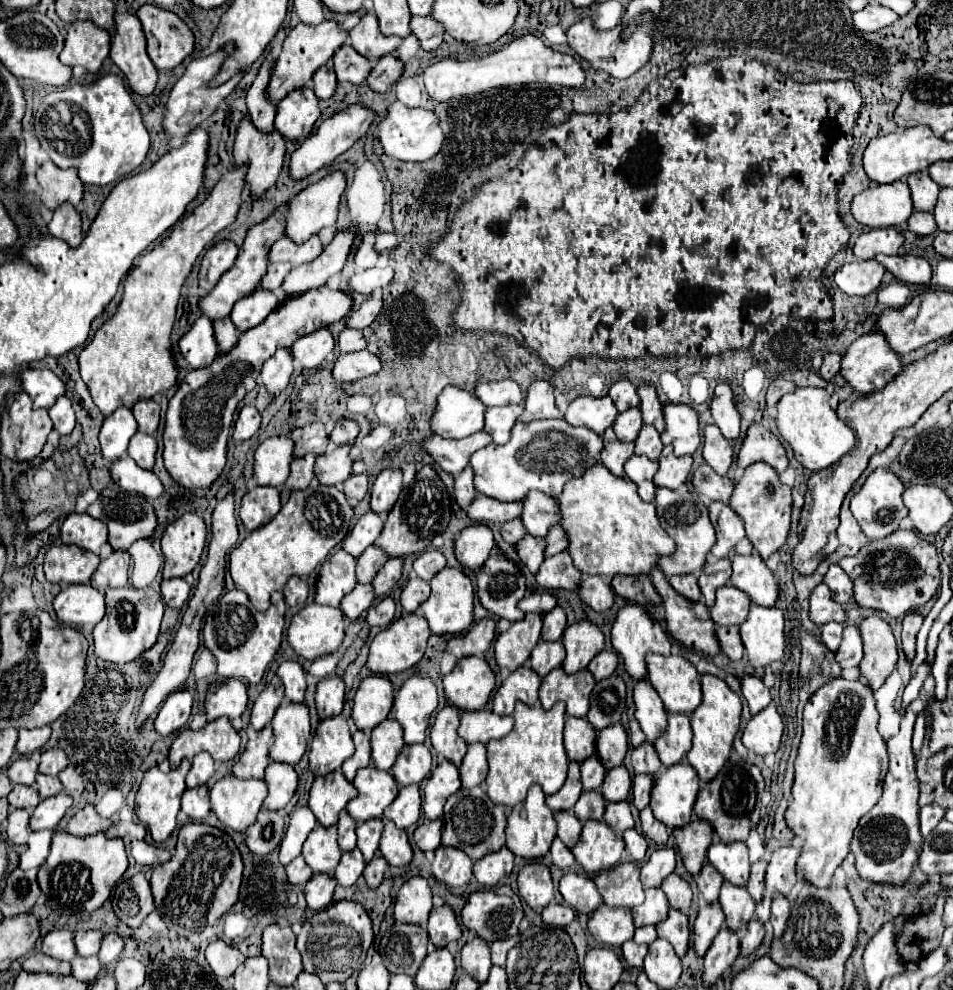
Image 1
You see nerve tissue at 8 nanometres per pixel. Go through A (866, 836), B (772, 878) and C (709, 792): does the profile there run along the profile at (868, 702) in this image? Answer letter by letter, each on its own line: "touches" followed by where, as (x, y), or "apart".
A: touches (877, 799)
B: touches (796, 861)
C: apart

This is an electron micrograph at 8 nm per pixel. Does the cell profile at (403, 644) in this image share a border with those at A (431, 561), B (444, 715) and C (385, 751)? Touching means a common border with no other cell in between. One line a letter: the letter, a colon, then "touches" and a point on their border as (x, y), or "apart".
A: apart
B: apart
C: apart

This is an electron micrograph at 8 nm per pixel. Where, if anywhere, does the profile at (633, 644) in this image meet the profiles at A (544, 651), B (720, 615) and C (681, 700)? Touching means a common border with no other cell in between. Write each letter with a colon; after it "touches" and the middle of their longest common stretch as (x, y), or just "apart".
A: apart
B: apart
C: touches (652, 653)

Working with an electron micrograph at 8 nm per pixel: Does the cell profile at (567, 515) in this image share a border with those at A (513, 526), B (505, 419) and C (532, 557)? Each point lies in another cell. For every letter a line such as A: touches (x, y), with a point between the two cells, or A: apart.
A: apart
B: apart
C: apart

